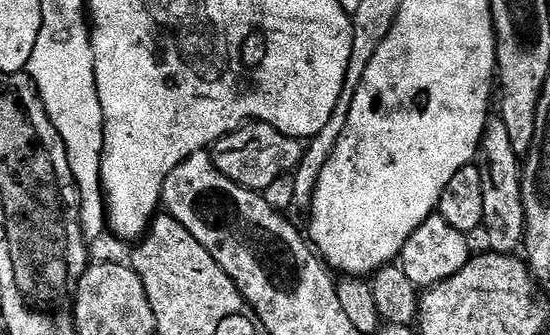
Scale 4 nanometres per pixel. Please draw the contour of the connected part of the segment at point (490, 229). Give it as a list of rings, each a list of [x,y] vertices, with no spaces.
[[[490,117],[485,123],[481,144],[477,146],[476,162],[483,177],[483,221],[488,250],[494,255],[511,255],[522,250],[525,242],[525,214],[521,192],[522,160],[511,145],[507,126],[500,117]]]

